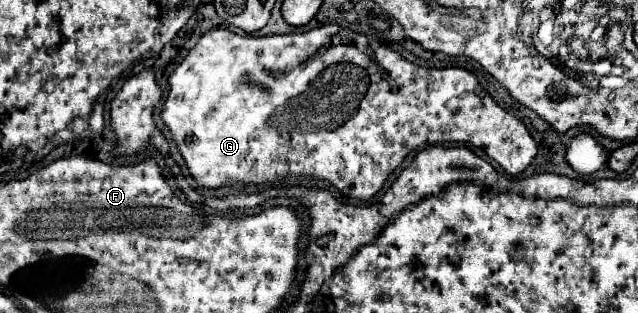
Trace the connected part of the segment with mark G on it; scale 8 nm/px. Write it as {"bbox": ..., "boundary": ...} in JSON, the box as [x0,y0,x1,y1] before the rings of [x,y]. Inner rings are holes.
{"bbox":[161,23,537,201],"boundary":[[[335,23],[323,25],[305,33],[289,33],[289,35],[267,35],[267,37],[249,37],[249,35],[237,35],[229,29],[209,29],[207,33],[201,35],[197,45],[187,53],[185,61],[173,71],[169,77],[169,95],[165,99],[165,105],[161,109],[161,119],[169,127],[173,141],[177,143],[185,165],[189,167],[189,173],[195,177],[197,185],[203,189],[219,189],[227,187],[233,183],[245,183],[245,185],[263,185],[271,183],[275,177],[283,179],[287,175],[293,177],[313,177],[321,181],[329,181],[333,187],[339,189],[339,193],[347,197],[355,197],[361,201],[371,199],[387,181],[393,169],[397,169],[403,159],[415,149],[425,143],[471,143],[475,147],[485,149],[491,159],[495,159],[509,175],[519,175],[525,171],[531,161],[537,155],[537,143],[525,129],[525,125],[511,113],[503,111],[487,91],[481,89],[479,81],[475,79],[473,73],[461,69],[461,67],[447,67],[447,69],[429,69],[429,67],[419,67],[407,59],[403,59],[399,53],[393,49],[385,47],[379,43],[379,39],[353,33],[349,29],[343,29]]]}

